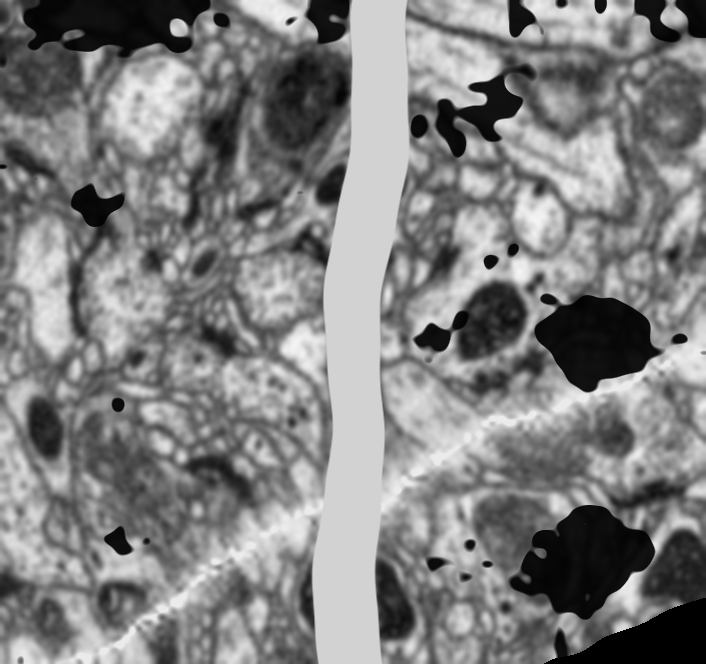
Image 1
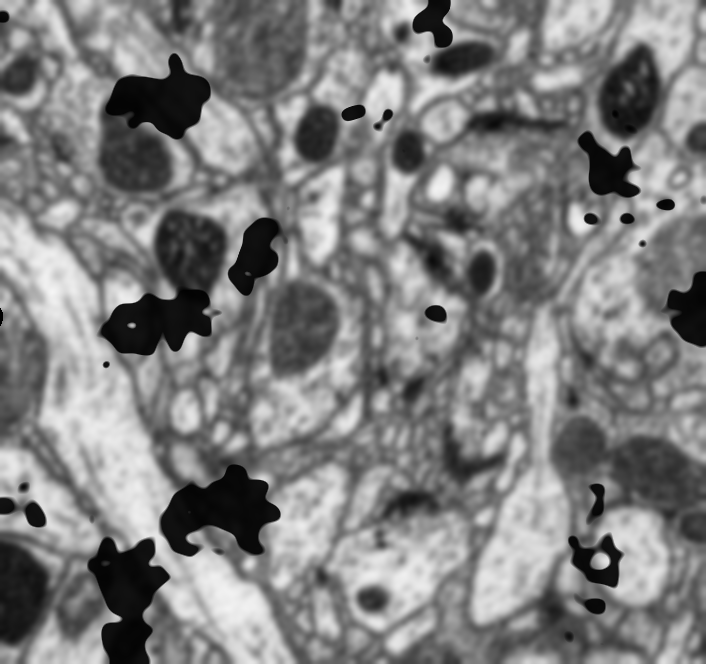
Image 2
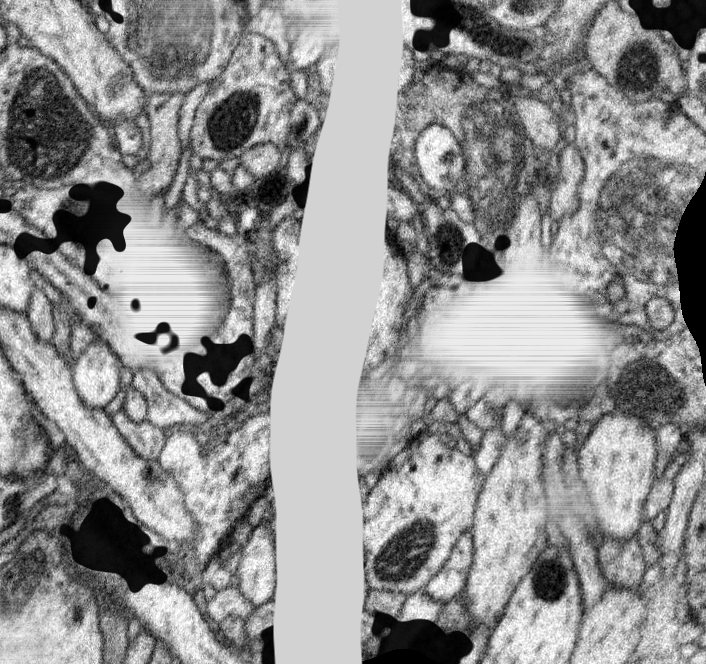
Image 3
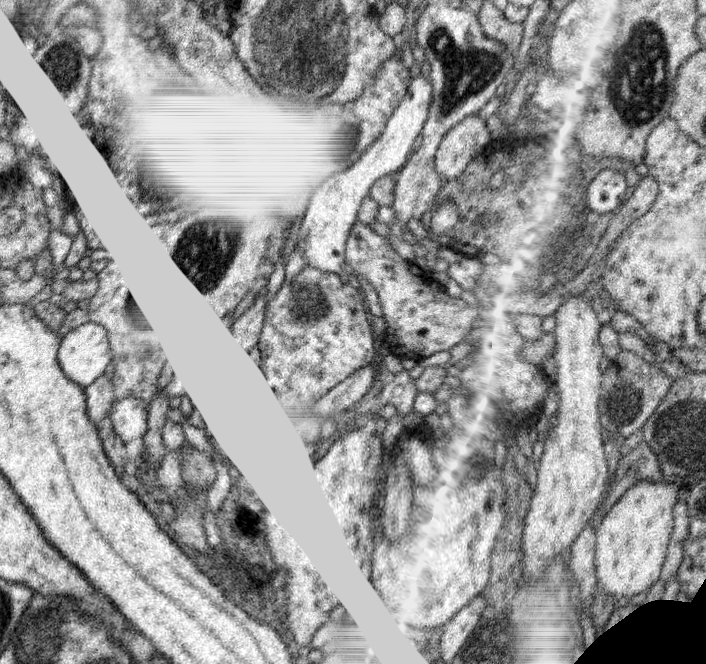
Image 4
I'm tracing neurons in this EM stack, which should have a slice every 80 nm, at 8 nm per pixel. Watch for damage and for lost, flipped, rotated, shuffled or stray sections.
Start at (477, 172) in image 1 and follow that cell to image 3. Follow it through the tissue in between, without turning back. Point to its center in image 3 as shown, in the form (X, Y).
(99, 375)

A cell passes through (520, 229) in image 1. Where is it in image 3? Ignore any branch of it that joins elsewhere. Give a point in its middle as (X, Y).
(1, 272)

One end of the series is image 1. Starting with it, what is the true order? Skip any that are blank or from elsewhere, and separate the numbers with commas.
1, 4, 2, 3

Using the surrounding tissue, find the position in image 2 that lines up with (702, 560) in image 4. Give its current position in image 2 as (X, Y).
(705, 584)

